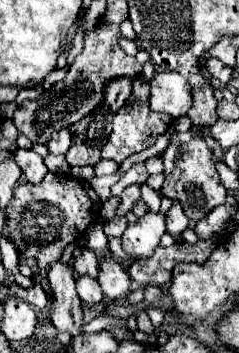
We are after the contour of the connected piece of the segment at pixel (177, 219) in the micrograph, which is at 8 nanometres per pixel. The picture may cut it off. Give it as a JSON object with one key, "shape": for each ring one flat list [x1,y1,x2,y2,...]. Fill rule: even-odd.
{"shape":[[174,201,174,207,166,213,166,231,176,239,176,243,182,243,182,233,188,227,188,217,182,211,182,205]]}

